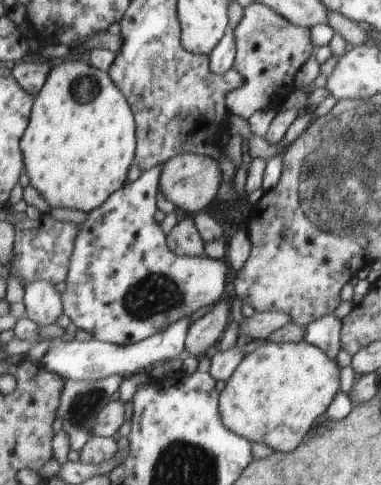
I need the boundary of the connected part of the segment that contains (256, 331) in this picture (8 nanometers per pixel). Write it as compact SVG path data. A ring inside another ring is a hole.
M236 298L232 303L231 320L239 324L238 337L240 335L249 336L253 339L266 339L278 328L288 325L290 315L276 312L255 312L250 317L245 317L241 311L243 303Z

